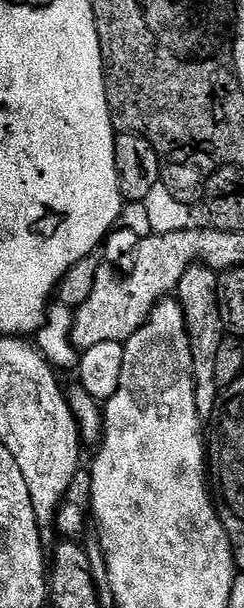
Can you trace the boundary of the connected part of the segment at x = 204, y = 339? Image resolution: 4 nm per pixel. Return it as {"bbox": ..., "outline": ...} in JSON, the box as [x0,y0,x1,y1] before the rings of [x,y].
{"bbox":[175,264,226,416],"outline":[[[197,264],[186,272],[186,276],[182,276],[182,280],[178,284],[175,292],[181,308],[184,310],[184,319],[188,325],[188,335],[192,341],[192,355],[194,356],[194,380],[196,381],[196,407],[201,416],[211,415],[212,408],[216,404],[216,395],[218,387],[214,378],[214,364],[217,362],[218,348],[222,344],[222,340],[226,336],[224,333],[224,325],[220,319],[218,312],[218,274],[217,271],[211,270],[209,266]]]}

